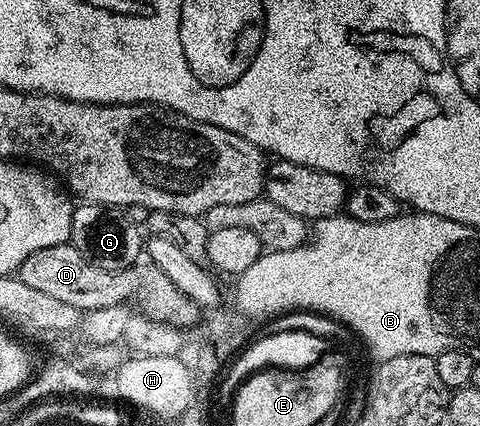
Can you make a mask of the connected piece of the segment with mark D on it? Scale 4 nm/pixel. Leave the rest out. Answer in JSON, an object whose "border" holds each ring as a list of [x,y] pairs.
{"border":[[[72,243],[59,246],[47,246],[47,250],[35,250],[27,262],[19,269],[19,278],[27,282],[35,290],[52,294],[70,306],[80,308],[82,313],[89,313],[96,308],[128,304],[141,292],[140,311],[151,319],[161,321],[165,326],[192,326],[198,323],[199,309],[192,304],[175,285],[156,266],[148,262],[138,262],[131,268],[124,268],[118,272],[99,270],[79,250],[73,248]]]}

